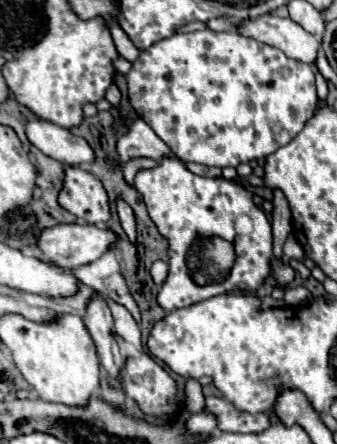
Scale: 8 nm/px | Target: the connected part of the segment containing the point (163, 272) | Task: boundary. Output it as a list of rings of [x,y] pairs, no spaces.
[[[156,261],[152,265],[152,269],[150,269],[150,275],[152,275],[152,279],[154,279],[156,285],[162,285],[166,281],[166,277],[168,277],[168,263]]]

